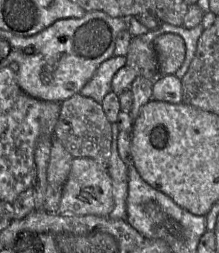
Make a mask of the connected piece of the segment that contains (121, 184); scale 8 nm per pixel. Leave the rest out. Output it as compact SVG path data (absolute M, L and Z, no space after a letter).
M116 123L111 124L112 129L112 145L111 154L109 157L107 171L112 180L112 190L114 207L108 217L112 219L126 218L126 199L127 199L127 166L122 161L117 146L117 137L119 134Z

